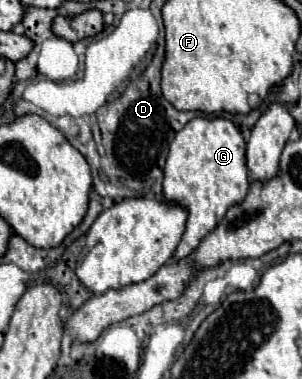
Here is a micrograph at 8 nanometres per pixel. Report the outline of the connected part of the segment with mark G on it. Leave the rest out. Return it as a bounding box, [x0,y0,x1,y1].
[164,118,250,262]

